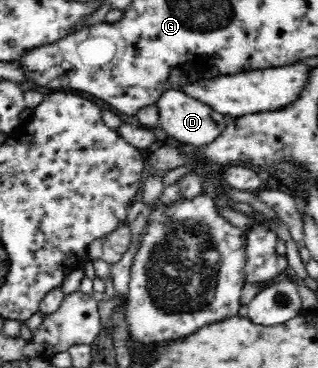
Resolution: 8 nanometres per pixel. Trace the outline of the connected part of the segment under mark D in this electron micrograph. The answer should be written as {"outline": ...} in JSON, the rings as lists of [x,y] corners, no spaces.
{"outline":[[[168,88],[161,94],[156,106],[159,110],[161,128],[167,132],[167,136],[174,138],[180,144],[186,144],[186,146],[201,147],[204,144],[210,144],[224,132],[227,126],[223,114],[173,88]]]}

